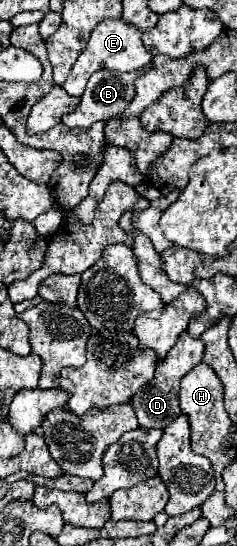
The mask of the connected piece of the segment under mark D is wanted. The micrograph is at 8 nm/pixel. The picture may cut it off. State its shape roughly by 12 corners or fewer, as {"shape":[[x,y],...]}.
{"shape":[[185,332],[131,400],[141,428],[181,414],[179,382],[203,360]]}

